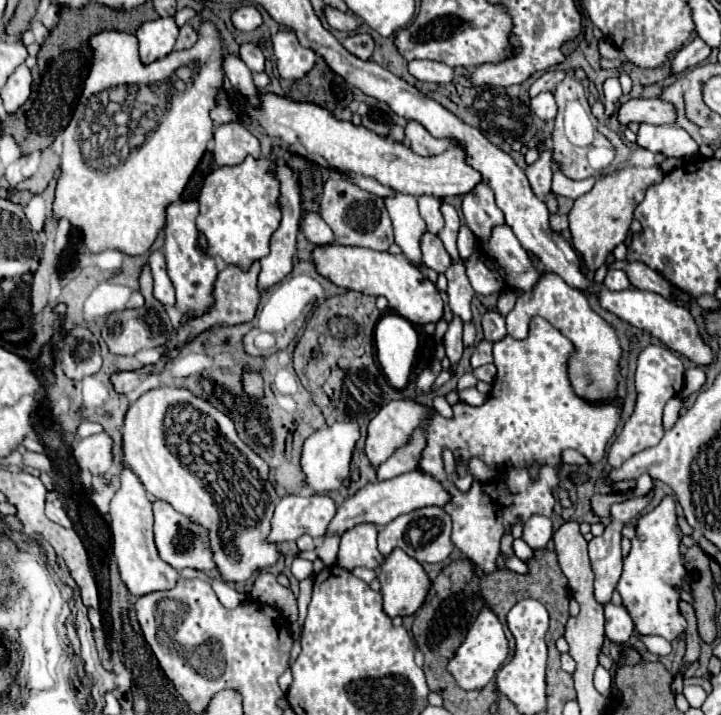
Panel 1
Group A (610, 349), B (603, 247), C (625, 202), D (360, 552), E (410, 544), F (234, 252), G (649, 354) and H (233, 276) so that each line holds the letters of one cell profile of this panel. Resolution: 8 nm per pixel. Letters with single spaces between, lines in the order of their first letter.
A
B C
D
E
F
G
H

